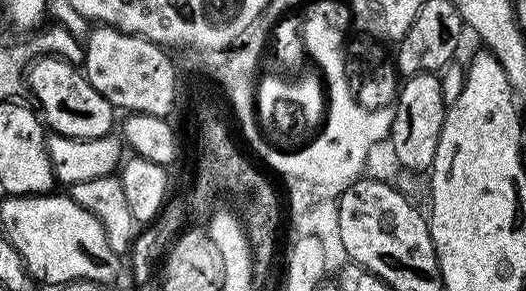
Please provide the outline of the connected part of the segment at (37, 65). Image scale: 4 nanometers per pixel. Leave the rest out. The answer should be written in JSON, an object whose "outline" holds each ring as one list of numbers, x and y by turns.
{"outline":[[43,55,34,60,27,67,27,87,30,92,33,90,34,97,41,102,40,114,52,134,72,139,94,139,114,130,114,107,107,101,107,97,103,97,103,93,89,84,78,64,69,63,57,55]]}

